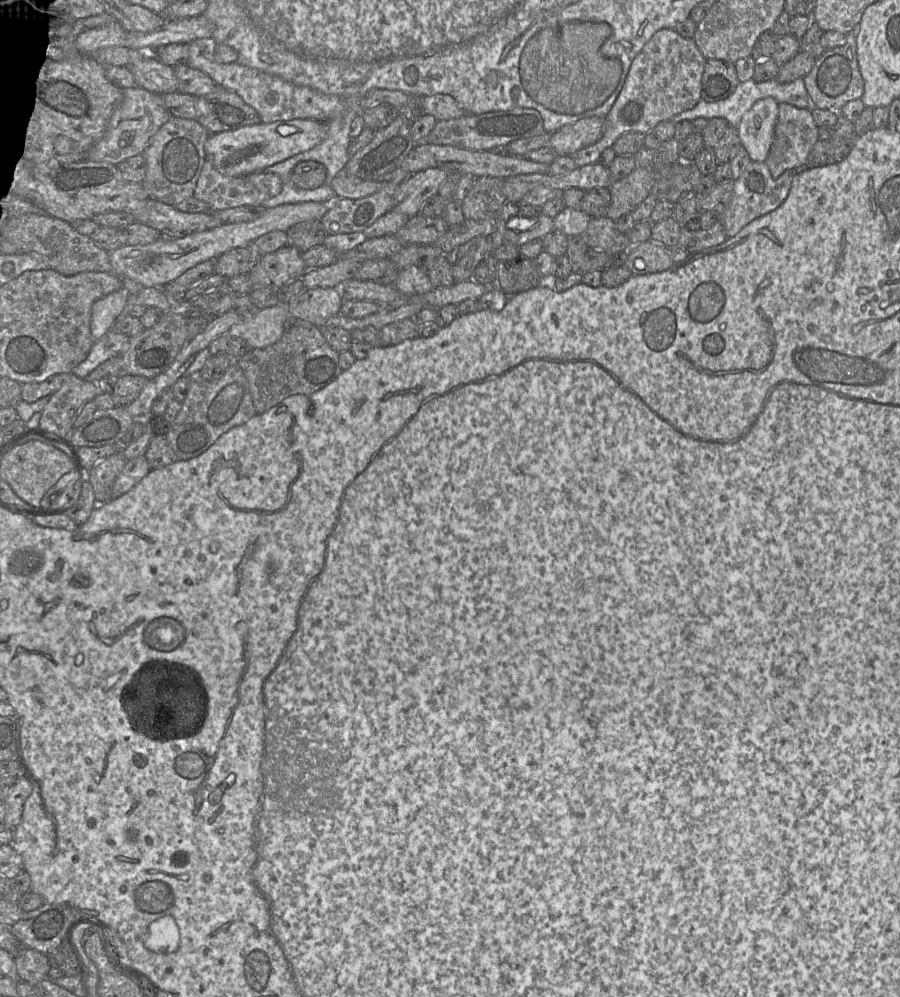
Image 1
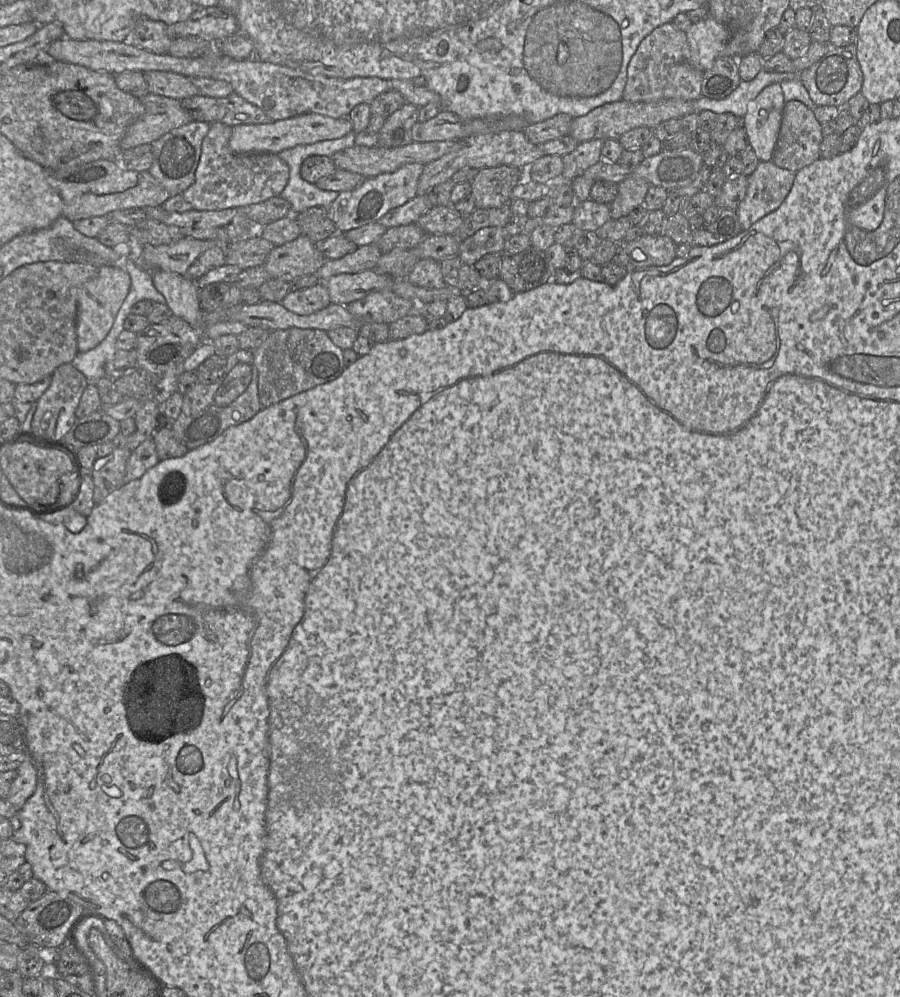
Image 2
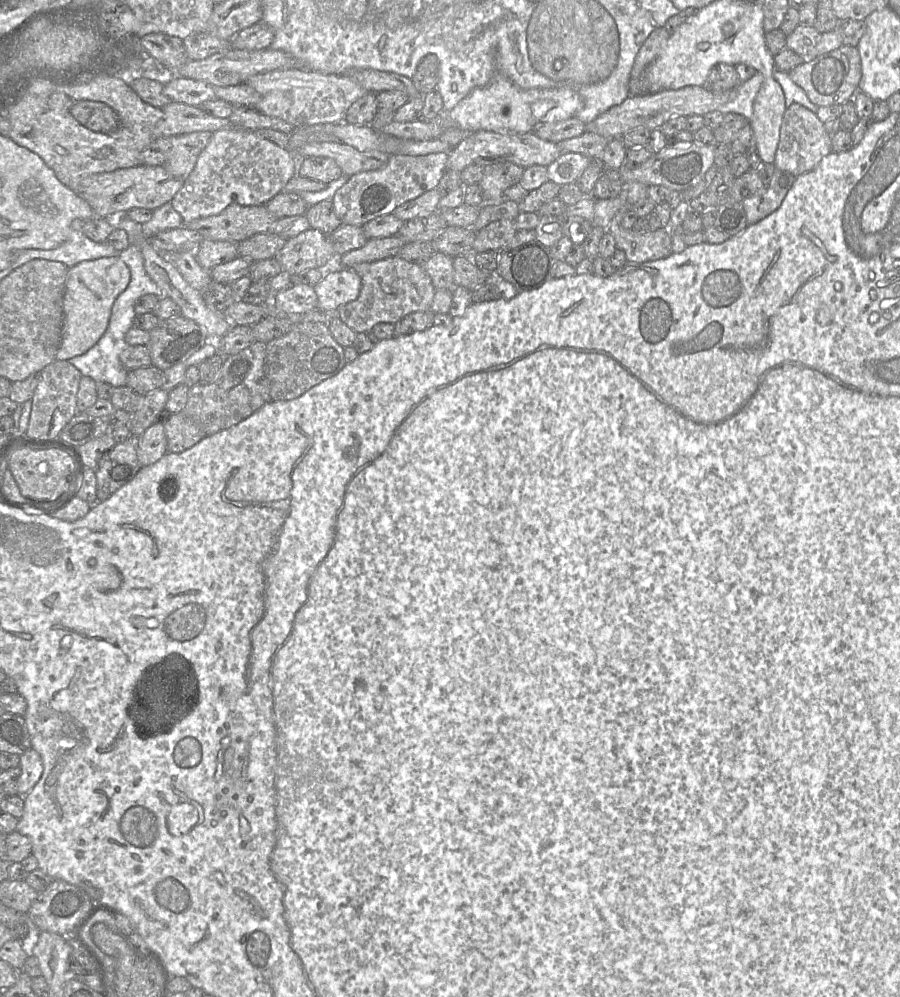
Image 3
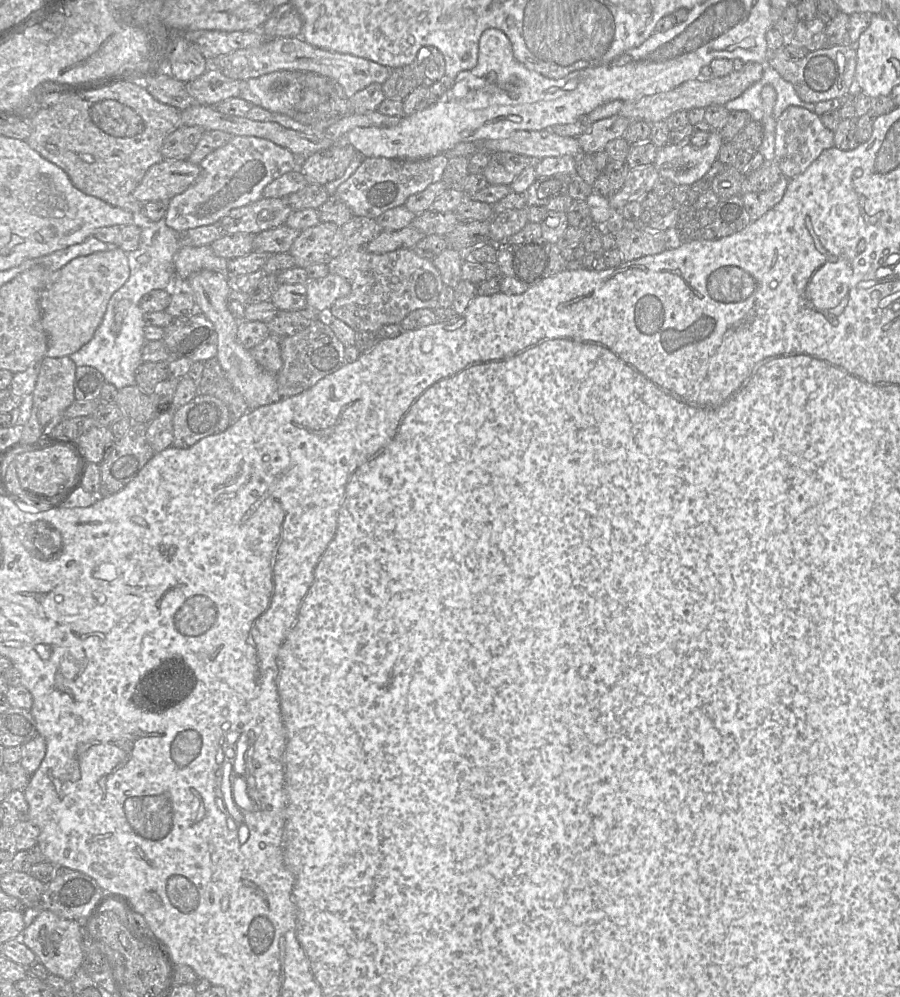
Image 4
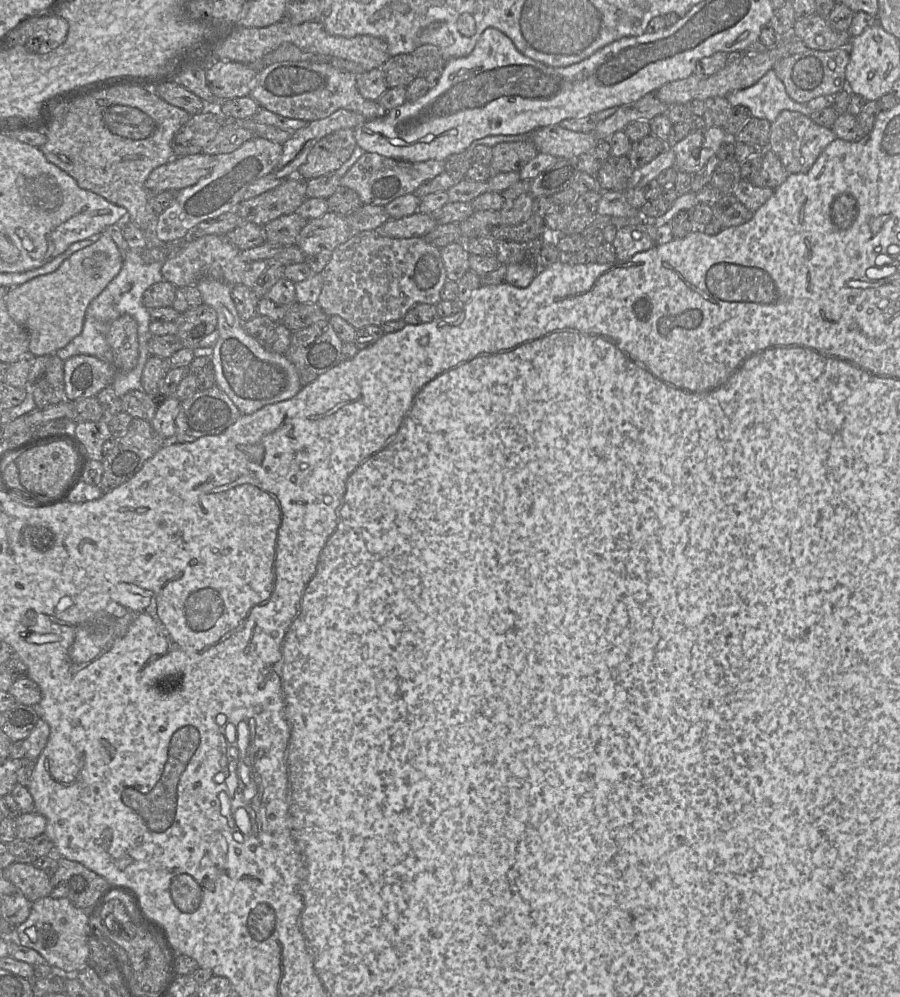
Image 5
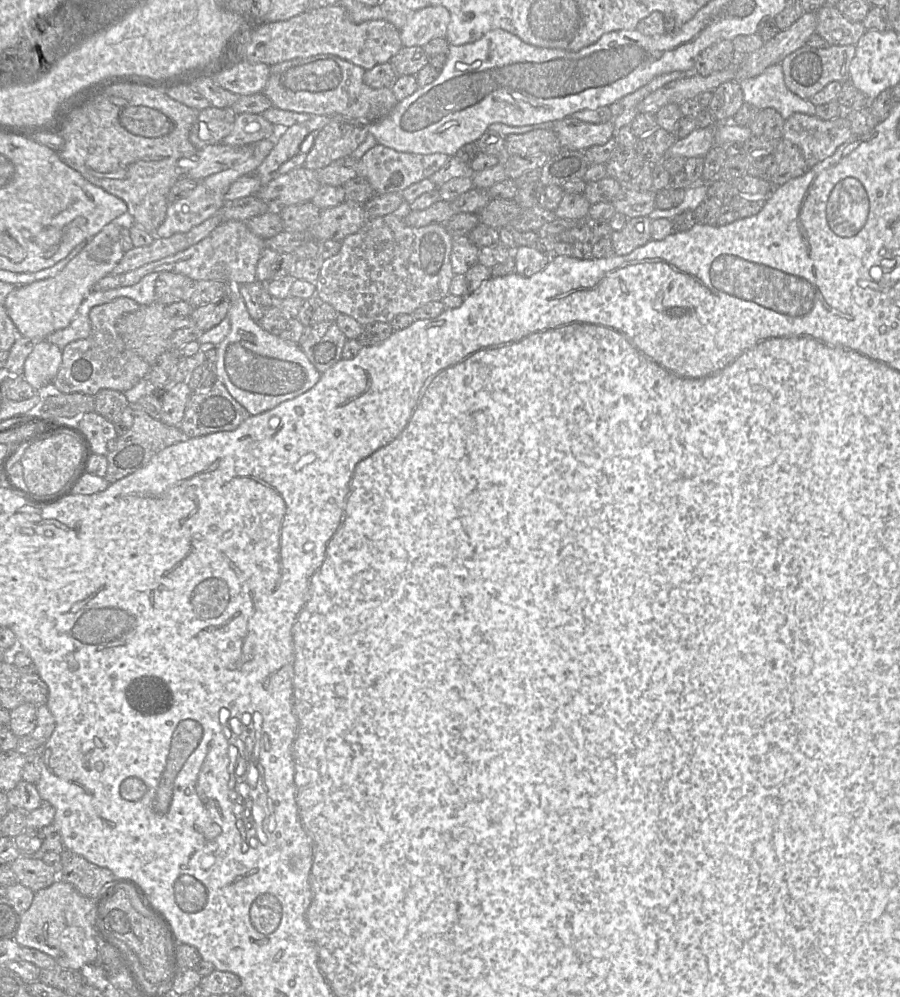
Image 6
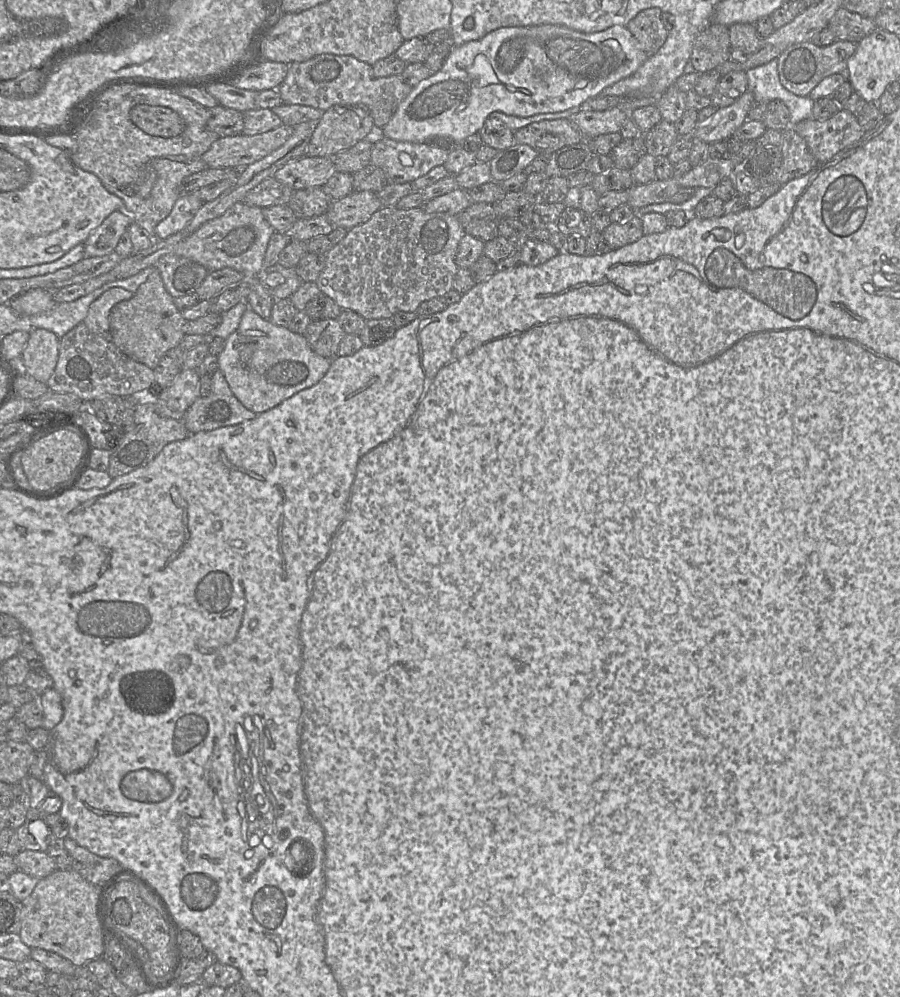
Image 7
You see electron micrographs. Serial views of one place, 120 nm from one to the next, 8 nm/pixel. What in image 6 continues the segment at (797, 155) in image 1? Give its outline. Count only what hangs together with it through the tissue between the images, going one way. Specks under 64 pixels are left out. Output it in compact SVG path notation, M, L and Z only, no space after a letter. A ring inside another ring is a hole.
M794 113L785 119L782 139L788 140L796 145L809 168L832 156L842 144L853 137L850 122L845 113L832 120L822 120L816 115Z

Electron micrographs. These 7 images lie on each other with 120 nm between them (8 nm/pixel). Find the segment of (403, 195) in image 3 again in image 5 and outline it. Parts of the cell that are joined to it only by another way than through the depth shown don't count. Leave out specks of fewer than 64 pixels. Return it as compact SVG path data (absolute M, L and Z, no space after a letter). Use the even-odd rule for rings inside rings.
M365 152L341 178L340 186L354 190L365 205L386 206L394 199L411 194L424 182L445 171L445 161L427 160L407 162L388 158L377 153Z

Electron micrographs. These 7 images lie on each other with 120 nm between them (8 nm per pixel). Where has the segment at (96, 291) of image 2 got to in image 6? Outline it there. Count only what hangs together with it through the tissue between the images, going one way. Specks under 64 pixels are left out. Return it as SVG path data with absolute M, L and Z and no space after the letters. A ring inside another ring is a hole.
M111 222L103 227L57 275L17 287L6 298L4 307L23 337L45 340L57 330L69 326L93 286L109 275L124 255L120 227Z

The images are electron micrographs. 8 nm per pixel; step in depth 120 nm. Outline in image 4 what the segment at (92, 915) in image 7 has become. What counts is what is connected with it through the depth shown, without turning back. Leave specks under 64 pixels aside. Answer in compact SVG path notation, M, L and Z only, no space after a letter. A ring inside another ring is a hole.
M47 909L32 913L31 923L14 938L22 941L45 966L50 974L71 981L83 961L79 920L61 918Z

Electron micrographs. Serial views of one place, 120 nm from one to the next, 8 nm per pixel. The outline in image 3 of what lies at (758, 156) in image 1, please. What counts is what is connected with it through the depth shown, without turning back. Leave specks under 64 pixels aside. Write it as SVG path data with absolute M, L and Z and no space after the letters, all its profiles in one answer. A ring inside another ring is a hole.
M766 77L754 100L753 115L749 120L756 140L756 152L765 165L774 165L786 108L781 85L773 77Z

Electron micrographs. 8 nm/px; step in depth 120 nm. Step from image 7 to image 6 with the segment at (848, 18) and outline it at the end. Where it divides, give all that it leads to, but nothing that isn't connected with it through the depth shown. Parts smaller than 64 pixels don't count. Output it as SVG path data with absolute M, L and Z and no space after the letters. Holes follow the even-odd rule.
M824 5L817 11L816 33L829 46L854 45L866 32L862 22L845 18L835 6Z

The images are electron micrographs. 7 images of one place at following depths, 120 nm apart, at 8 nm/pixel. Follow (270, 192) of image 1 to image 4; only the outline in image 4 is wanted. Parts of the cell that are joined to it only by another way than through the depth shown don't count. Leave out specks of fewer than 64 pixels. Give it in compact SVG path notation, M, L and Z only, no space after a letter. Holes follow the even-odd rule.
M234 136L227 144L207 155L199 164L201 172L197 180L184 192L170 199L164 216L166 225L178 233L200 226L218 223L231 210L260 200L264 188L285 173L296 169L294 154L270 140L254 136Z

